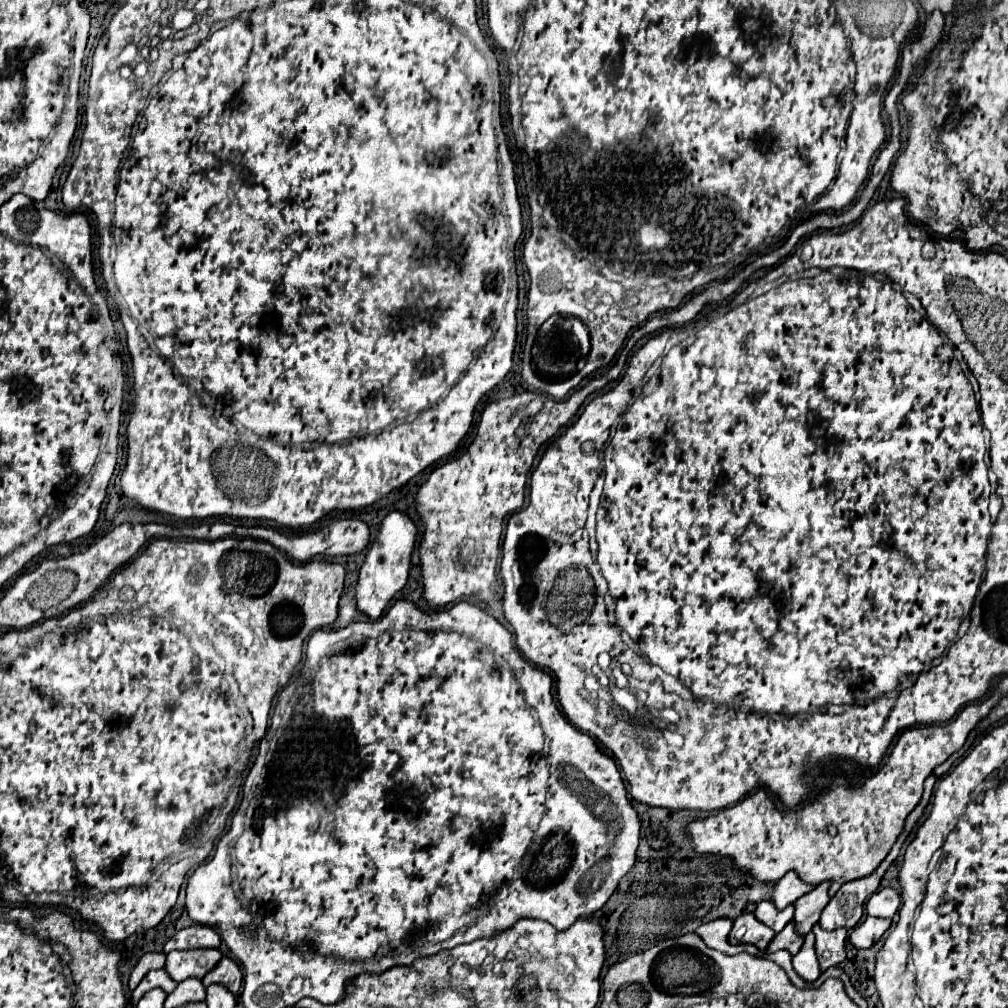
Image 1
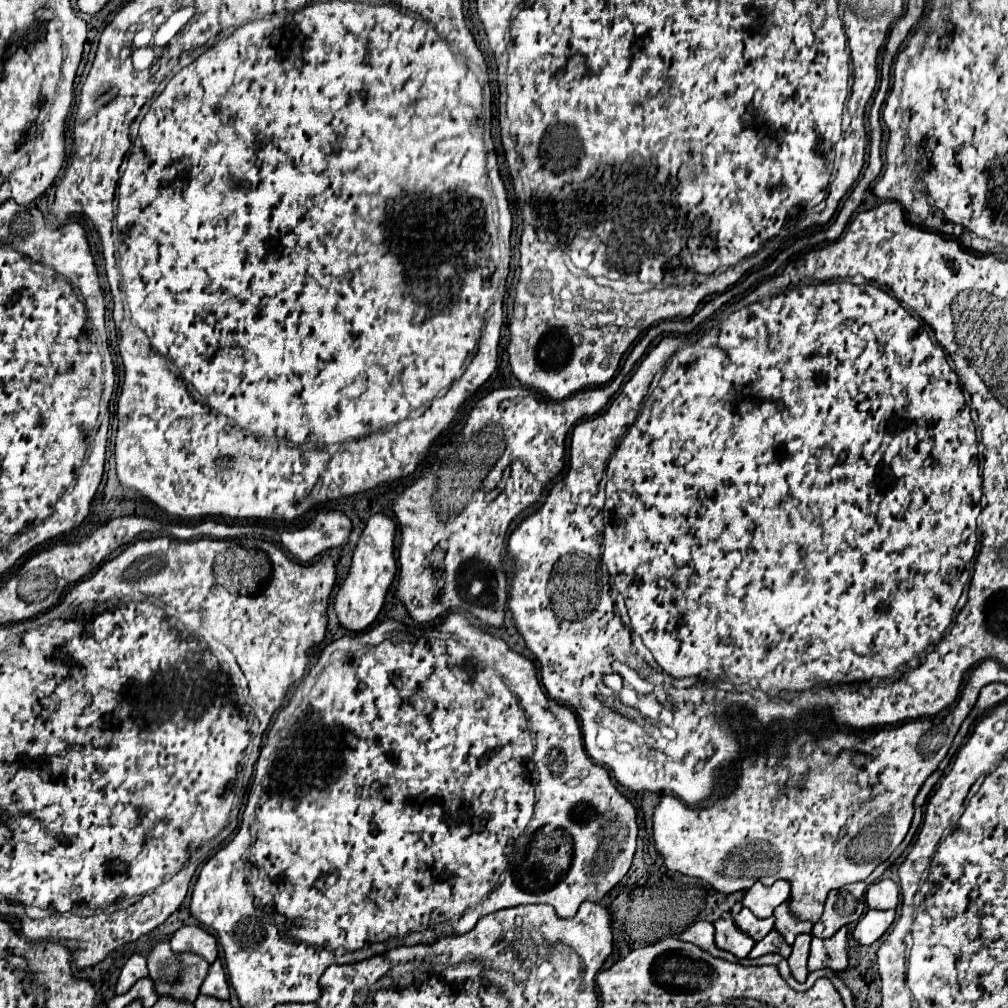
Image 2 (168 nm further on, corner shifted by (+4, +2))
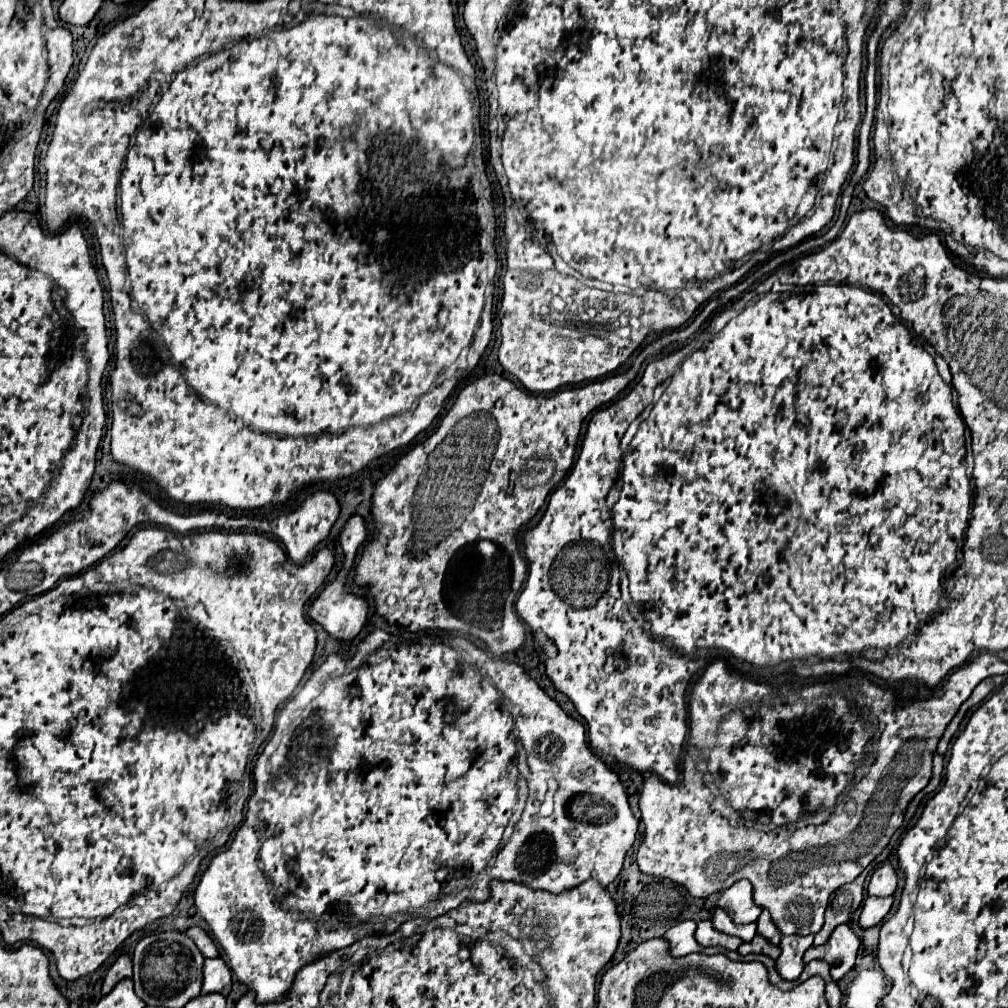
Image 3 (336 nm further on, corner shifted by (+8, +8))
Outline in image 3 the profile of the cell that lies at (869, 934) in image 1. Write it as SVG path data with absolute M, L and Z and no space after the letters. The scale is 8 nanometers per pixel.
M866 898L864 906L862 906L862 914L860 914L860 926L862 928L872 928L878 922L884 920L884 916L890 912L894 898Z

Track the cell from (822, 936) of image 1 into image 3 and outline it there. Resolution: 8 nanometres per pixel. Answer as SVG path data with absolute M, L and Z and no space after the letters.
M840 924L836 932L832 932L830 940L824 946L810 946L804 954L804 962L824 960L830 964L830 976L834 982L844 978L856 962L856 954L860 948L860 938L850 930L850 926Z

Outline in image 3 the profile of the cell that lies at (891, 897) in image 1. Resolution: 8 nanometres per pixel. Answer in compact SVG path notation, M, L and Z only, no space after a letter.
M882 864L870 878L868 896L892 896L898 886L898 874L890 864Z

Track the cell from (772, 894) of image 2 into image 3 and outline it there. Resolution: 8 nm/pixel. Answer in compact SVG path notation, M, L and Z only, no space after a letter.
M748 880L734 882L730 888L722 890L720 898L716 900L716 906L730 912L730 916L732 916L732 920L736 920L736 924L756 922L756 918L762 912L752 900L752 884Z

